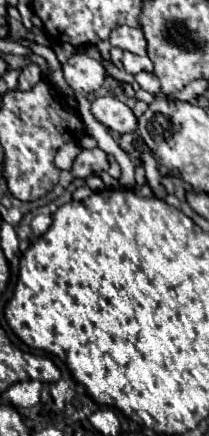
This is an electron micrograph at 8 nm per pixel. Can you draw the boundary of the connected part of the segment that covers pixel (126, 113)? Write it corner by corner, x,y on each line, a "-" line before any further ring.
116,96
96,98
92,102
92,114
96,116
98,122
102,122
104,126
108,126
116,134
132,132
138,126
134,112
124,102
120,102

